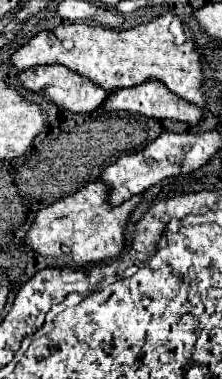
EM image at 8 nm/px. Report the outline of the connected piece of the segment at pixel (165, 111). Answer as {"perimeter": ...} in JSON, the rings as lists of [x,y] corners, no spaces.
{"perimeter":[[[149,80],[133,88],[115,90],[107,98],[103,108],[137,112],[151,118],[171,118],[191,126],[197,126],[203,118],[203,110],[199,106],[175,96],[169,88],[165,88],[165,84],[159,84],[157,80]]]}

